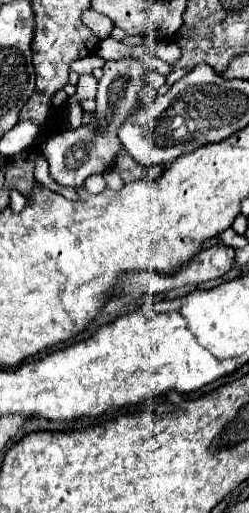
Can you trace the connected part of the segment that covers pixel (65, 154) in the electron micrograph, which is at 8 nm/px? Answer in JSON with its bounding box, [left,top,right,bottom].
[43,59,145,187]

